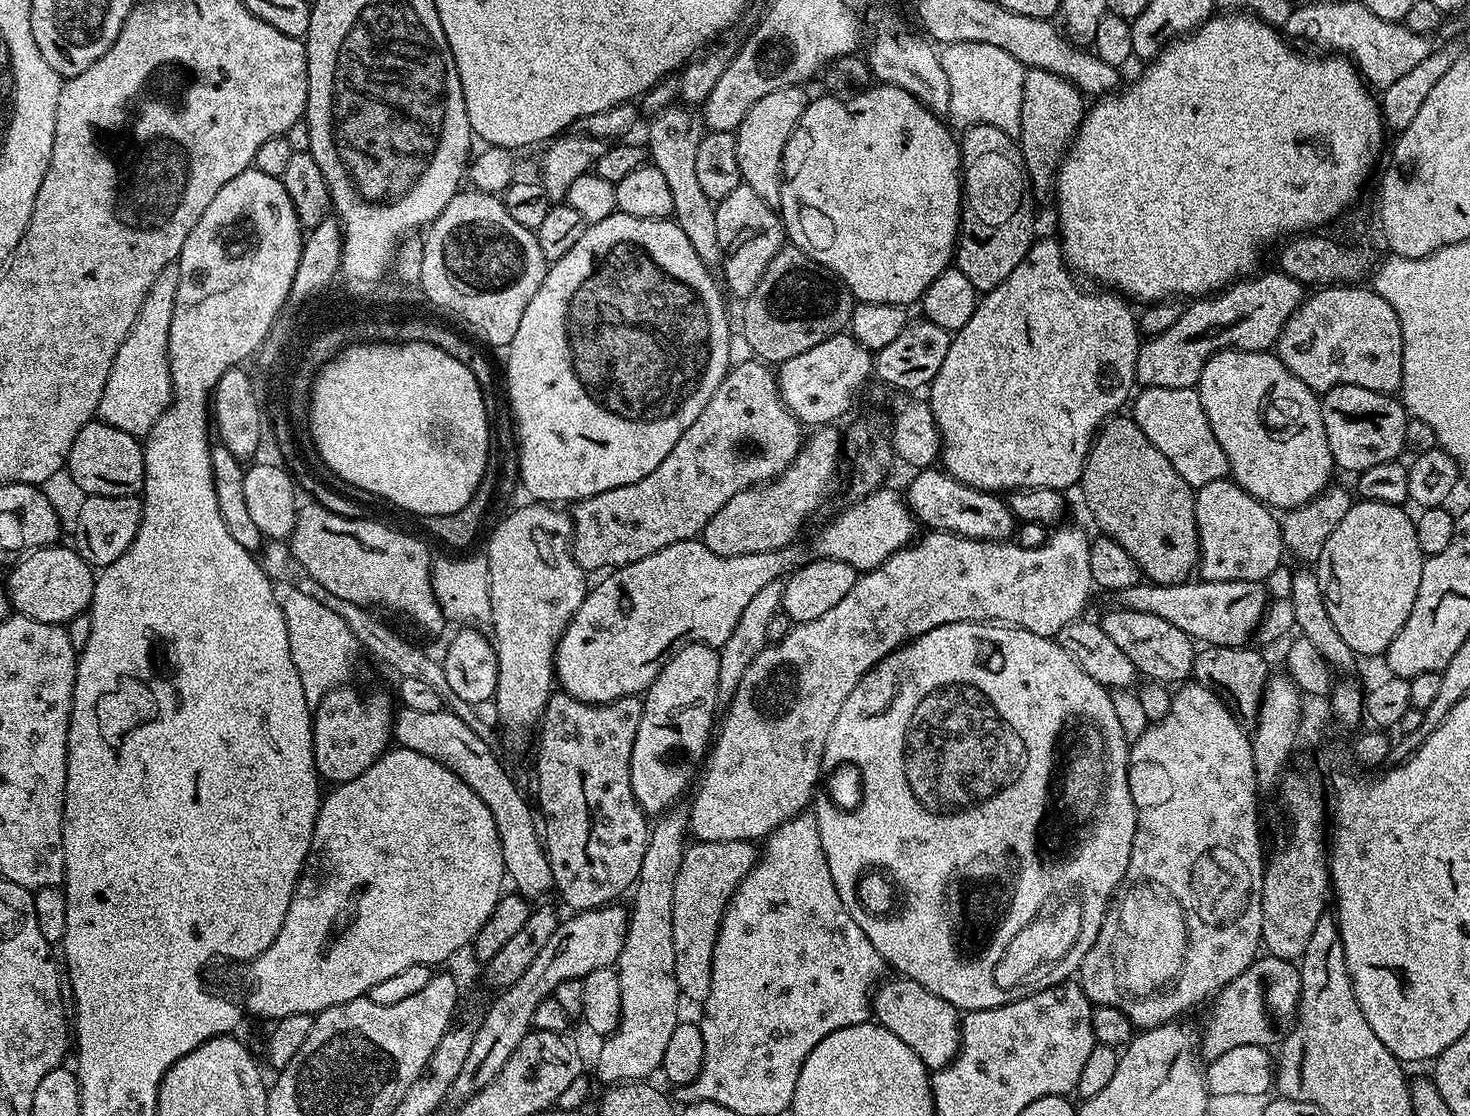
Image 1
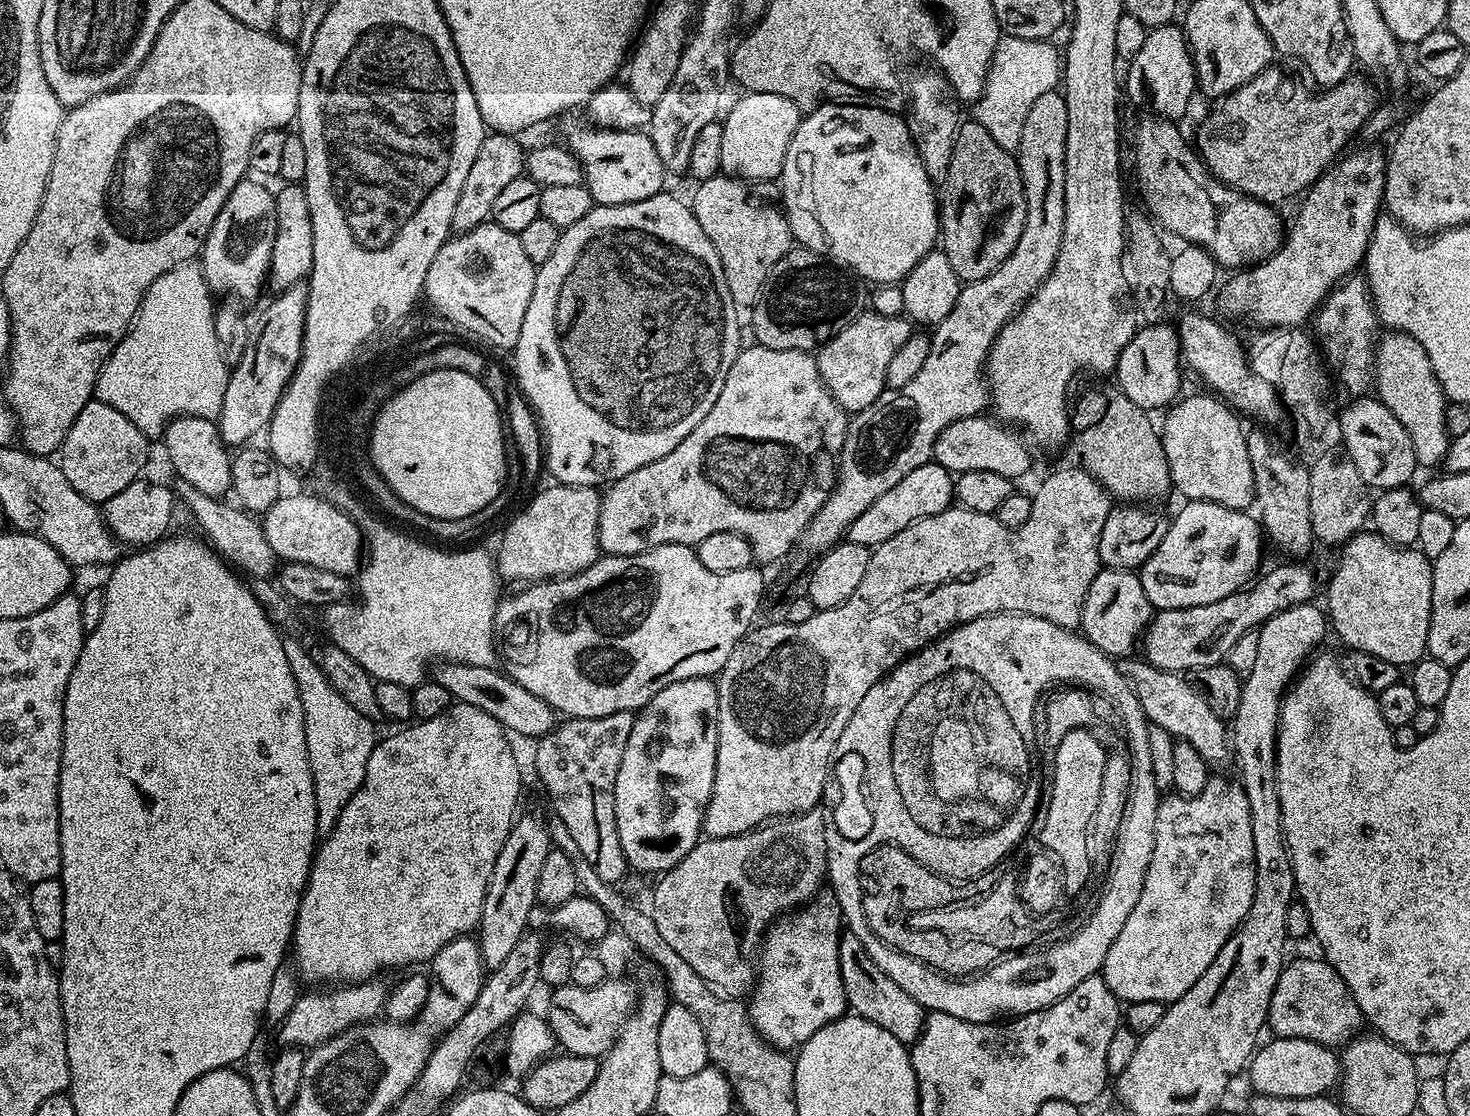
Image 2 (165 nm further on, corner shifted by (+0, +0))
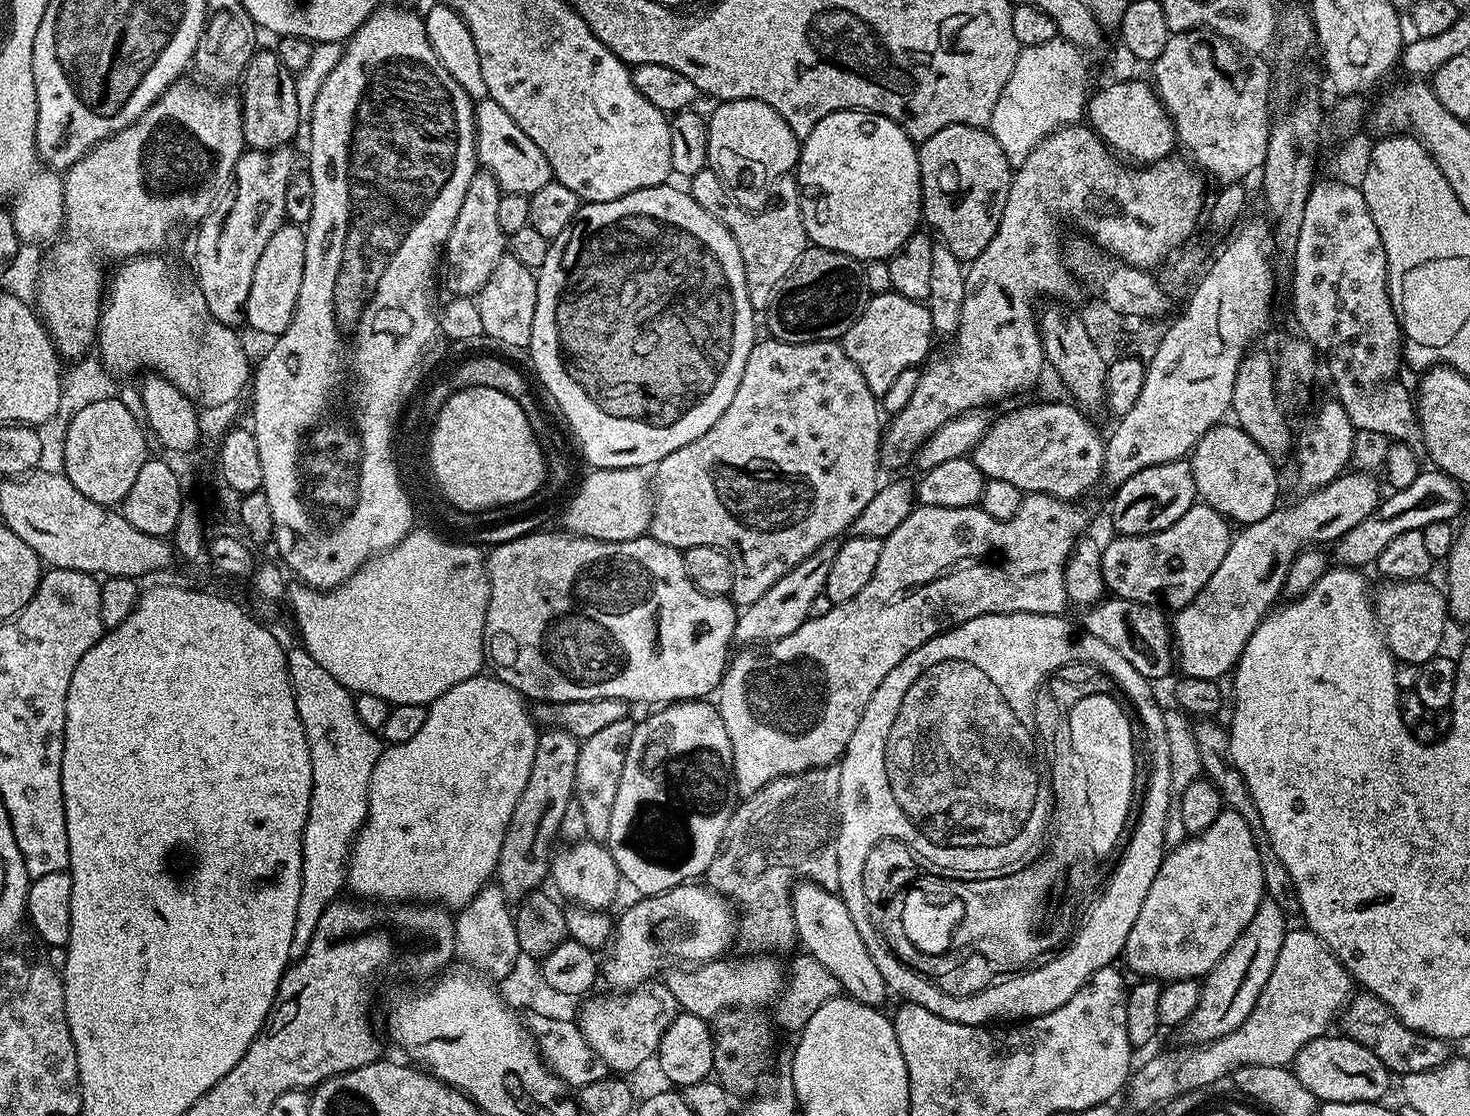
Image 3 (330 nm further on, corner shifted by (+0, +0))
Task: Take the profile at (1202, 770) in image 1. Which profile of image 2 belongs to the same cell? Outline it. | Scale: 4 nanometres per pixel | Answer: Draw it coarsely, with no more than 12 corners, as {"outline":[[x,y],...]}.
{"outline":[[1168,794],[1102,975],[1173,1004],[1254,902],[1250,802]]}

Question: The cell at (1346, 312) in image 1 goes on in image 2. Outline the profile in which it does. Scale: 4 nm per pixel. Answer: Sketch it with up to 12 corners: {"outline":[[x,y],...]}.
{"outline":[[1422,342],[1375,346],[1375,395],[1410,434],[1417,465],[1448,452],[1449,401]]}

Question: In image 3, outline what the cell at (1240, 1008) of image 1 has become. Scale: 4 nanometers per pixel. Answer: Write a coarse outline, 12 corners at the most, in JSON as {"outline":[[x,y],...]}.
{"outline":[[1357,991],[1343,1035],[1400,1078],[1442,1067],[1449,1041],[1410,1030],[1386,1002]]}

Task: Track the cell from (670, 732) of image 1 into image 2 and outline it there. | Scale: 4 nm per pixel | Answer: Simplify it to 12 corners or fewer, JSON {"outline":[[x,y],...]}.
{"outline":[[674,682],[635,713],[614,786],[629,869],[700,843],[716,684]]}

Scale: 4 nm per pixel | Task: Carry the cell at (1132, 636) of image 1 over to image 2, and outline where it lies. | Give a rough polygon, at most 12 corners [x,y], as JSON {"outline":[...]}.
{"outline":[[1101,567],[1080,628],[1107,656],[1133,655],[1153,615],[1136,572]]}

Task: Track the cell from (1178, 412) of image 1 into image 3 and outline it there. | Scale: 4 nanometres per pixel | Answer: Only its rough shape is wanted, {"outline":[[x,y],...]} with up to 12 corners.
{"outline":[[1235,423],[1192,447],[1197,497],[1240,526],[1277,508],[1277,465]]}

